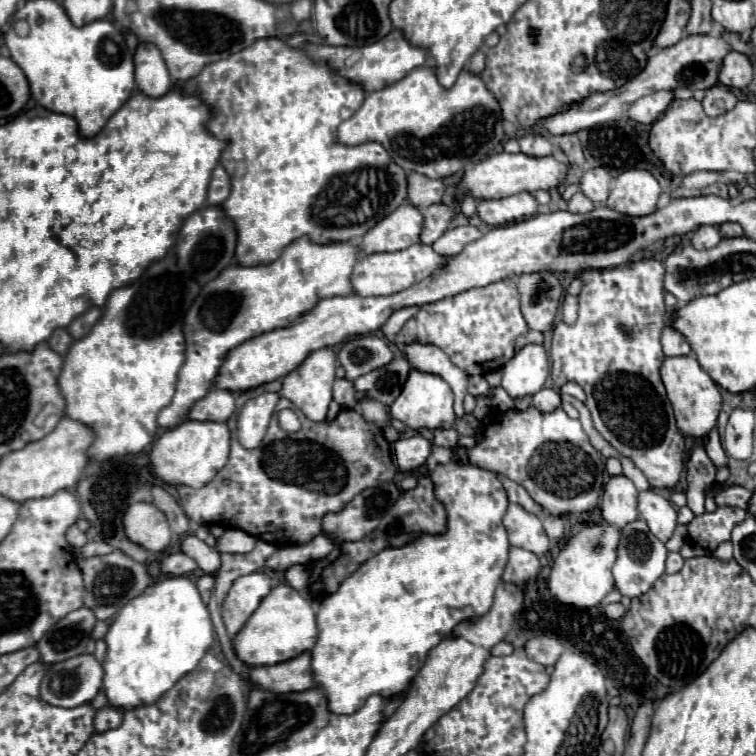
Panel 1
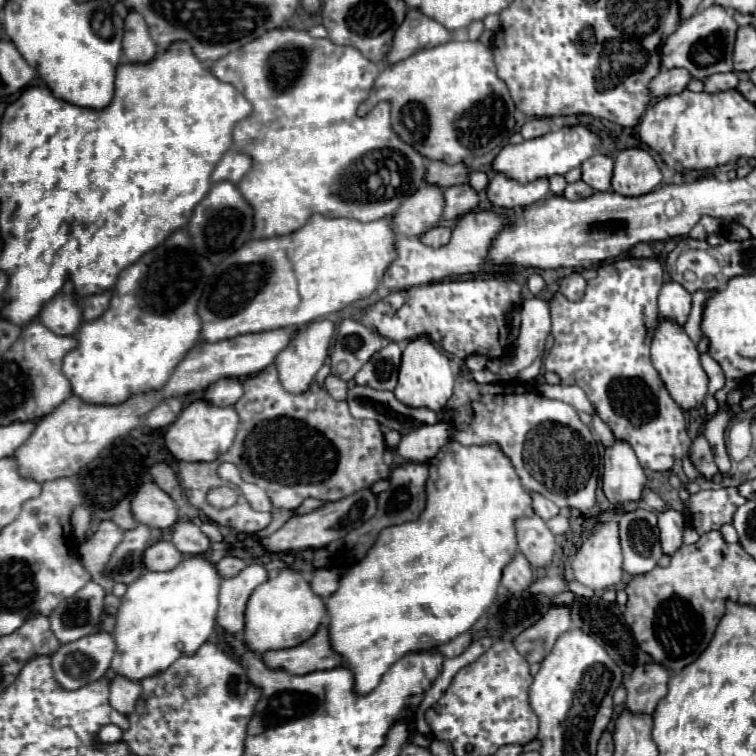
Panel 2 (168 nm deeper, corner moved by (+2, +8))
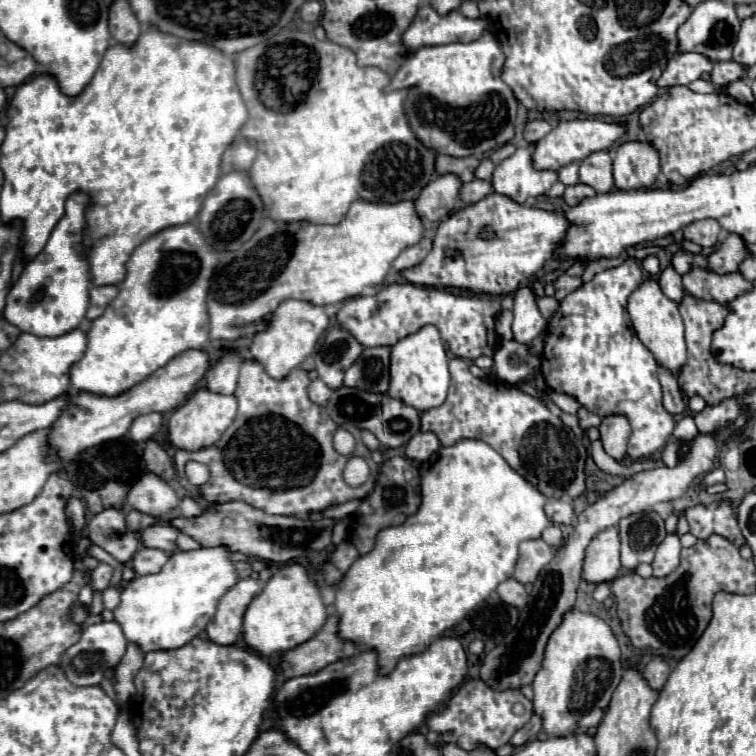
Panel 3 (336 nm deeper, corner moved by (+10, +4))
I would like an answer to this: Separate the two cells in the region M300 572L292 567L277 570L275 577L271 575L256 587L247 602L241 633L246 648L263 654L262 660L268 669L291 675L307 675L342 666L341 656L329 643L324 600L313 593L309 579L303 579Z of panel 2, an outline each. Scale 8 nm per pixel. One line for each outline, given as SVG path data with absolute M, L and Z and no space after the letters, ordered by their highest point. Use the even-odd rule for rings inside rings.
M292 567L277 570L275 577L271 575L253 591L247 602L241 633L246 648L265 654L267 651L297 647L308 641L325 623L327 616L324 600L313 593L309 579L303 579L300 572Z
M322 626L297 647L267 651L262 656L263 663L272 670L285 671L291 675L307 675L313 671L335 669L342 666L342 659L329 643L328 626Z

